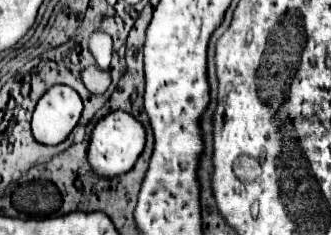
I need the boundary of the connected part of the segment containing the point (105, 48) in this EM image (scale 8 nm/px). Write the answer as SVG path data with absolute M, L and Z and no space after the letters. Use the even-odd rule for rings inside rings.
M93 33L91 35L91 43L89 43L89 49L93 53L93 57L97 59L97 65L101 69L109 69L109 63L111 63L111 49L113 49L113 43L111 43L111 37L107 33Z

